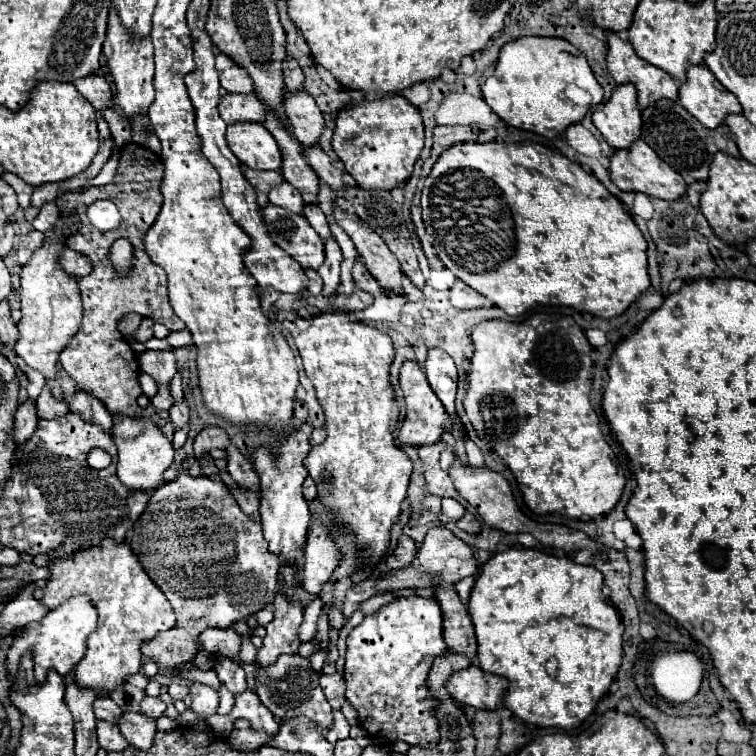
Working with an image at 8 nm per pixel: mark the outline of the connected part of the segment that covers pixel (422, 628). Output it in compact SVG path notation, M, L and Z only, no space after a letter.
M400 596L390 604L382 606L376 614L366 616L346 640L346 700L358 712L360 726L370 734L378 736L384 742L402 740L410 746L434 748L440 740L440 726L434 716L434 708L438 708L438 700L430 696L428 688L428 672L436 656L446 652L446 644L442 638L442 612L434 598L420 596Z

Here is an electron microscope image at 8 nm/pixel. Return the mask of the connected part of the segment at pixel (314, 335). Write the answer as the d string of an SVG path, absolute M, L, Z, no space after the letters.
M326 310L326 312L318 312L314 316L310 316L308 324L304 324L304 328L300 332L294 332L294 342L298 346L298 352L302 356L302 364L304 364L304 370L308 374L308 378L312 380L314 388L316 388L316 396L324 408L324 414L326 414L326 440L320 444L320 446L312 446L308 458L306 458L306 468L312 476L312 480L316 482L316 488L318 488L318 500L324 504L324 506L332 506L332 512L334 514L340 514L346 522L348 522L348 528L354 532L356 536L356 542L360 544L362 552L360 552L360 562L362 564L370 564L370 566L376 566L382 558L382 554L386 552L388 544L390 544L390 528L392 524L398 520L400 516L400 508L402 508L402 502L406 498L406 488L408 488L408 482L410 482L410 474L412 474L412 460L406 456L406 452L402 452L396 442L394 442L394 432L396 432L396 424L398 424L398 406L396 406L396 398L394 398L394 390L392 390L392 382L390 382L390 366L394 362L394 346L392 346L392 340L386 332L378 330L378 328L372 328L372 326L366 326L362 322L358 322L356 318L352 316L346 316L342 314L340 310Z

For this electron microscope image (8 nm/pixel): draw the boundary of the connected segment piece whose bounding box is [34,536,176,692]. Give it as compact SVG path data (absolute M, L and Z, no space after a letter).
M106 536L98 546L90 546L70 556L56 556L50 552L48 558L48 584L34 590L34 598L48 608L56 608L62 600L76 594L88 594L94 600L98 628L86 640L86 656L76 666L76 682L78 686L108 692L122 684L126 674L140 670L140 646L146 638L156 636L160 630L174 628L174 610L160 588L150 580L128 542L116 542Z

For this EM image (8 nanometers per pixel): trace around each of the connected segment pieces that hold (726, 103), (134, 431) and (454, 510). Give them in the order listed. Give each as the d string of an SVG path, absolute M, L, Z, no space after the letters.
M704 64L688 68L688 78L680 84L680 102L704 128L712 130L724 124L728 114L742 112L738 100L718 84Z
M112 416L112 420L112 438L118 446L118 478L124 486L132 490L152 492L162 484L162 474L174 462L172 442L160 432L160 428L150 418Z
M444 498L442 500L442 512L450 518L450 520L460 520L460 516L464 516L466 514L466 508L458 502L458 500L454 500L454 498Z

